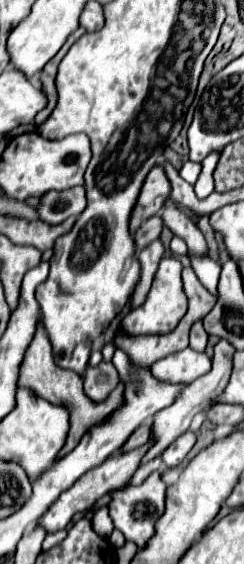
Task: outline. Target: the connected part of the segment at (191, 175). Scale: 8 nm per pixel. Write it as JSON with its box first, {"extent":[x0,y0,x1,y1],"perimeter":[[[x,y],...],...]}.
{"extent":[180,162,202,184],"perimeter":[[[186,162],[186,164],[182,166],[182,170],[180,170],[180,176],[182,176],[188,184],[194,184],[194,182],[196,182],[196,178],[200,176],[200,170],[202,170],[202,166],[200,166],[200,164]]]}

